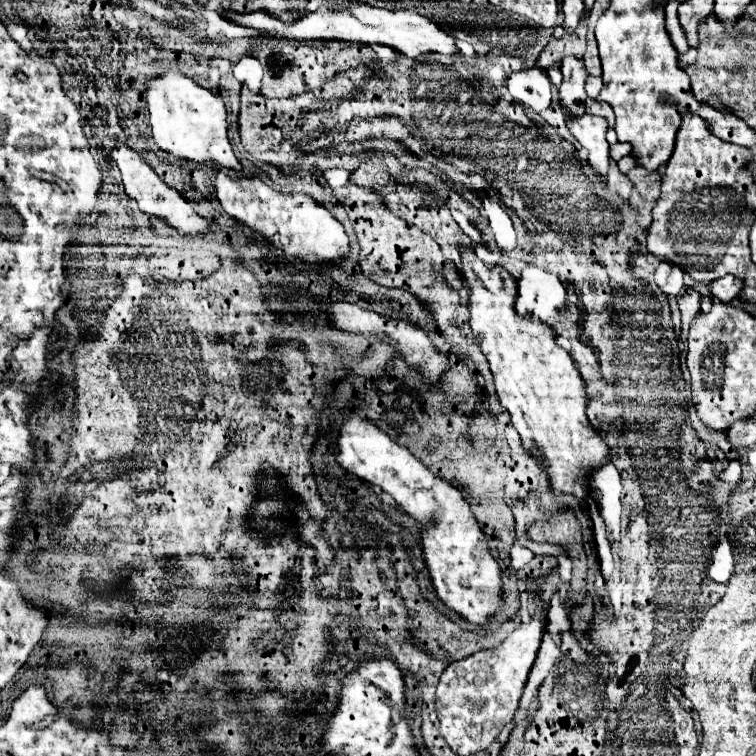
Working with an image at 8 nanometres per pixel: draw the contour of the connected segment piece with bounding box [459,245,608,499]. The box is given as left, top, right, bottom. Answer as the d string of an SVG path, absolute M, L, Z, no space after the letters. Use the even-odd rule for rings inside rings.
M460 246L460 256L464 272L462 274L465 286L470 290L468 299L468 311L470 311L470 327L474 331L474 337L486 355L490 363L490 371L494 375L496 393L500 399L500 405L510 413L514 427L518 429L522 437L522 445L528 449L530 455L542 459L546 471L550 473L552 489L554 493L574 493L578 499L584 499L588 493L588 473L590 469L602 467L606 463L608 445L604 439L594 431L586 417L586 401L588 393L584 387L584 381L580 377L580 371L576 369L570 353L562 349L556 343L556 333L550 325L540 323L536 319L520 317L514 309L516 297L518 297L518 281L498 265L488 267L482 259L479 259L475 249Z

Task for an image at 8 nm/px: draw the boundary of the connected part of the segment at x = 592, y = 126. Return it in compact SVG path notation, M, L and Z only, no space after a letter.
M590 113L566 115L566 125L572 131L572 135L580 141L580 145L588 151L588 163L592 165L592 169L606 179L606 171L608 171L606 119L590 115Z

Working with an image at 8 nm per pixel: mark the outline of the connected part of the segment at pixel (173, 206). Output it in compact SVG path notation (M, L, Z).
M118 145L116 149L112 149L112 159L116 161L120 173L122 173L122 181L124 181L124 187L126 187L126 193L136 199L140 211L144 213L150 213L150 215L156 215L156 217L162 217L168 225L176 227L182 235L196 235L196 233L208 233L210 227L208 227L208 221L200 215L194 213L194 209L190 207L190 203L170 185L166 185L162 181L162 177L144 161L144 157L126 147L126 145Z

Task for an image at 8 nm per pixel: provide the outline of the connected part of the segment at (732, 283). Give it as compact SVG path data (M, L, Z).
M726 275L726 277L710 283L710 293L714 299L730 303L736 299L736 295L742 291L742 287L744 287L742 279L736 279L734 275Z

